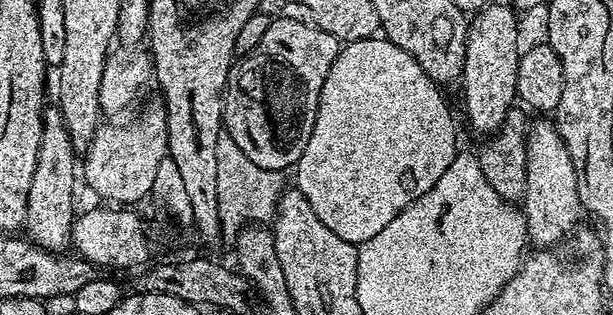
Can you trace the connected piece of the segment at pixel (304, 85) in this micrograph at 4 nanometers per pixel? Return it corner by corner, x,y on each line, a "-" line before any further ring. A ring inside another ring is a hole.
275,18
272,19
269,30
265,30
265,38
261,38
259,45
234,65
222,95
222,127
231,135
231,140
241,146
249,162
257,162
257,166
278,173
282,173
283,168
290,169
298,164
301,154
305,154
305,146
309,146
309,134
313,134
321,86
325,86
325,78
340,47
341,41
337,37
315,28
306,19

